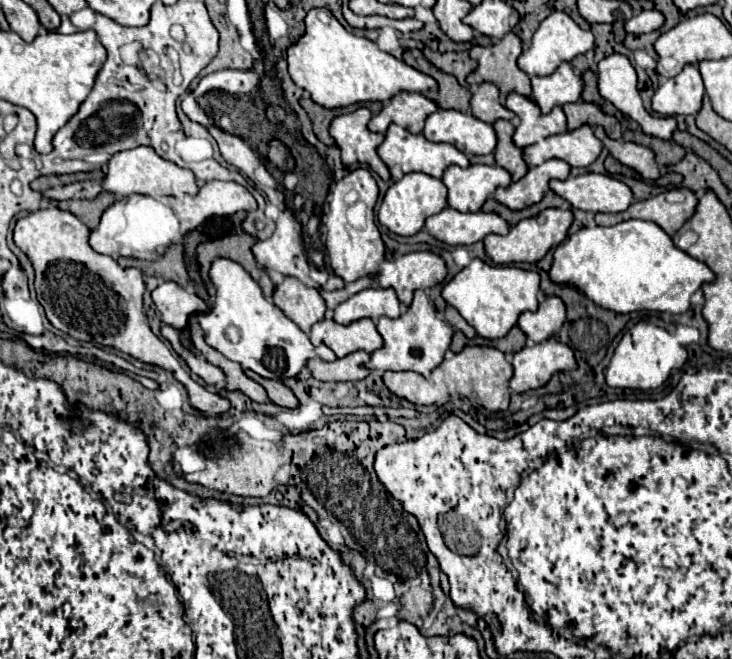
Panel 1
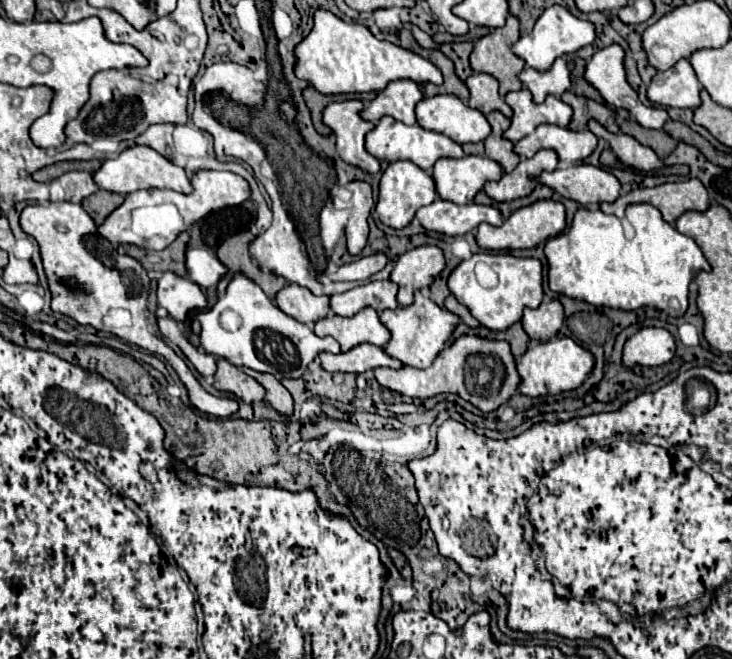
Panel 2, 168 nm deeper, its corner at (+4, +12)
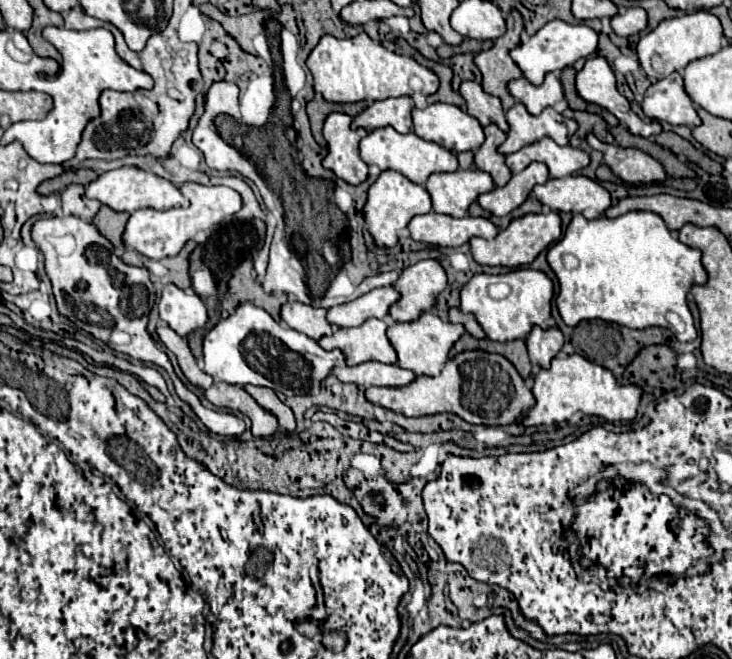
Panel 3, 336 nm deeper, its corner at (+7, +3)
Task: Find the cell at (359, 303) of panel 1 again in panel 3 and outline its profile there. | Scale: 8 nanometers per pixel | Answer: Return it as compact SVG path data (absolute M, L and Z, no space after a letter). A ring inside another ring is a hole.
M393 287L373 289L355 301L331 307L327 311L327 321L337 327L357 327L369 317L383 319L395 301L399 301L399 293Z

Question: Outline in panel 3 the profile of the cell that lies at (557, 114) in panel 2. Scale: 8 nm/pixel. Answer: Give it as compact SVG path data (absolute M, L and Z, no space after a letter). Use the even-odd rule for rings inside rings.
M517 103L505 115L511 129L507 133L505 143L499 147L499 153L503 155L515 153L545 135L559 145L567 145L571 135L577 131L577 123L573 119L563 117L553 107L543 109L541 115L531 115L523 103Z

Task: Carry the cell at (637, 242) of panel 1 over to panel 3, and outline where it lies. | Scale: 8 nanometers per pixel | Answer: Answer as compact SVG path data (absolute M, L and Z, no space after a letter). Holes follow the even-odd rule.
M629 211L615 219L599 217L593 221L577 213L565 235L549 247L547 261L559 279L555 303L567 325L575 327L579 321L603 319L631 329L671 329L665 313L675 311L685 321L685 331L675 331L675 337L679 341L693 341L697 337L685 297L695 283L707 281L701 251L683 245L657 213Z

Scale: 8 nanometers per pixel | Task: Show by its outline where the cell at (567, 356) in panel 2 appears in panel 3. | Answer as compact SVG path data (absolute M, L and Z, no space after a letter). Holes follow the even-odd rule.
M581 355L553 357L549 369L539 369L533 377L535 405L527 411L523 425L549 425L571 419L573 413L583 411L587 415L597 415L607 421L633 419L639 407L641 389L635 385L619 385L613 373L601 365L593 365Z

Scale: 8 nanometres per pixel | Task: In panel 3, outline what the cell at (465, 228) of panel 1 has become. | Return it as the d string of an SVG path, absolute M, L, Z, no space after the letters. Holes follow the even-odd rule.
M431 211L427 215L413 217L409 223L409 233L415 241L423 241L429 245L459 247L471 237L493 239L497 235L497 227L485 217L467 215L457 219Z

